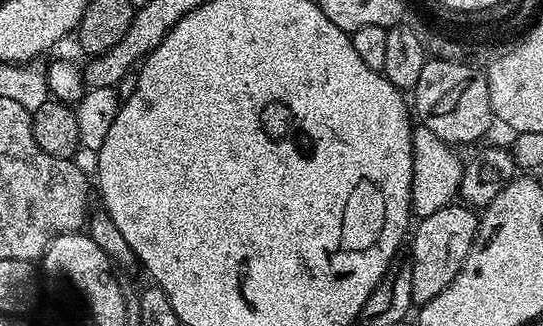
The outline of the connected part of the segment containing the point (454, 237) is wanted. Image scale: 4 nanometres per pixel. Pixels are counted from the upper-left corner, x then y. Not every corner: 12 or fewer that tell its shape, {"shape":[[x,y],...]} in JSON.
{"shape":[[431,212],[411,234],[414,303],[435,300],[473,247],[479,214]]}

